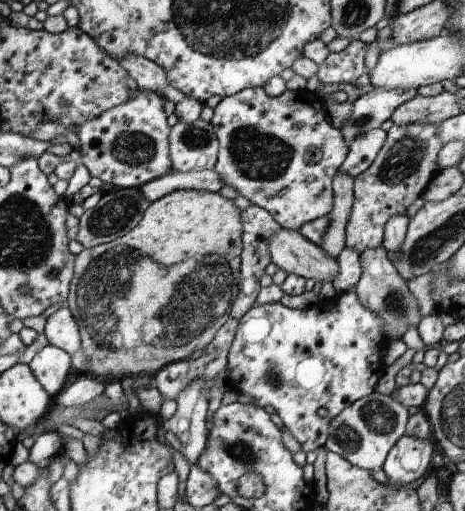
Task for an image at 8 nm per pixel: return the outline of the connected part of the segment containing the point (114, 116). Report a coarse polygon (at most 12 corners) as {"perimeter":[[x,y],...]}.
{"perimeter":[[158,92],[75,126],[104,186],[167,175],[170,125]]}

